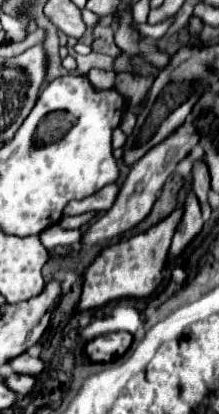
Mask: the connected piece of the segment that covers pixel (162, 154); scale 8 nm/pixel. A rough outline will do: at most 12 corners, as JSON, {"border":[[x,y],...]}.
{"border":[[188,120],[130,170],[84,244],[144,220],[166,178],[198,144]]}

